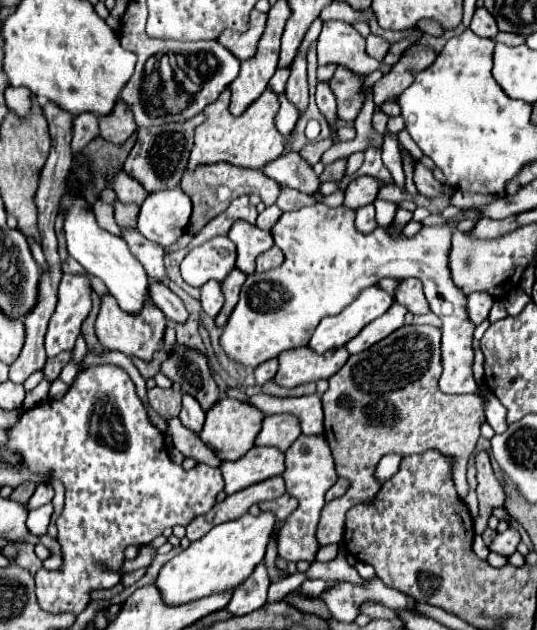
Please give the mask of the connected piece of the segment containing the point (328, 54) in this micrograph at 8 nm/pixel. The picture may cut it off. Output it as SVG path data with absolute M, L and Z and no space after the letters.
M343 20L323 22L321 36L317 40L317 58L319 64L341 64L357 75L368 75L373 70L387 74L391 66L381 64L365 52L365 38Z

